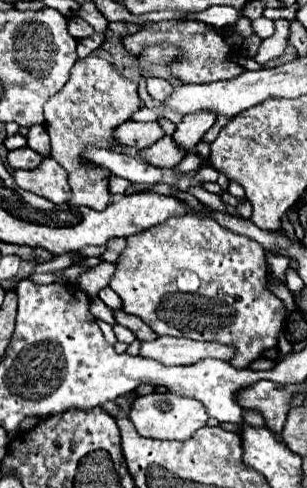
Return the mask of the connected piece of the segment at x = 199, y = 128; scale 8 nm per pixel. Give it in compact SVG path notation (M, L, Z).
M201 110L201 114L187 114L173 134L175 142L185 150L195 148L203 134L215 124L215 118L217 114L209 114L209 110Z

